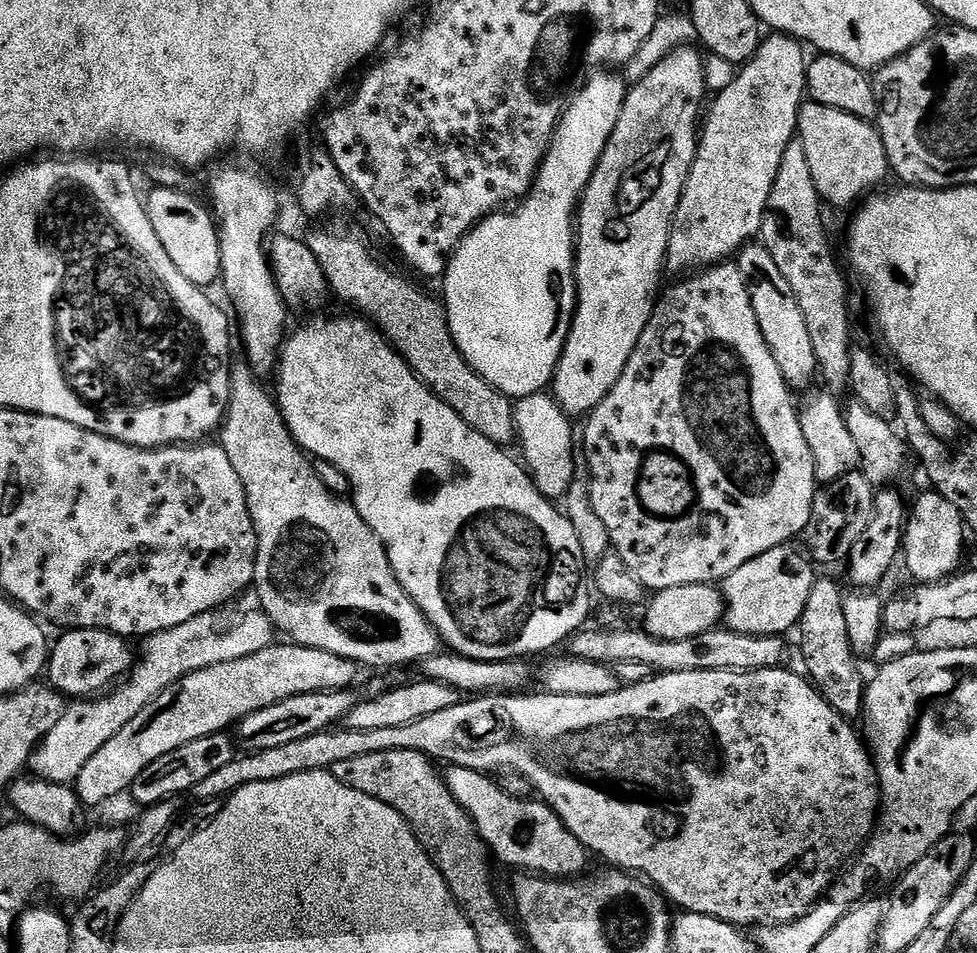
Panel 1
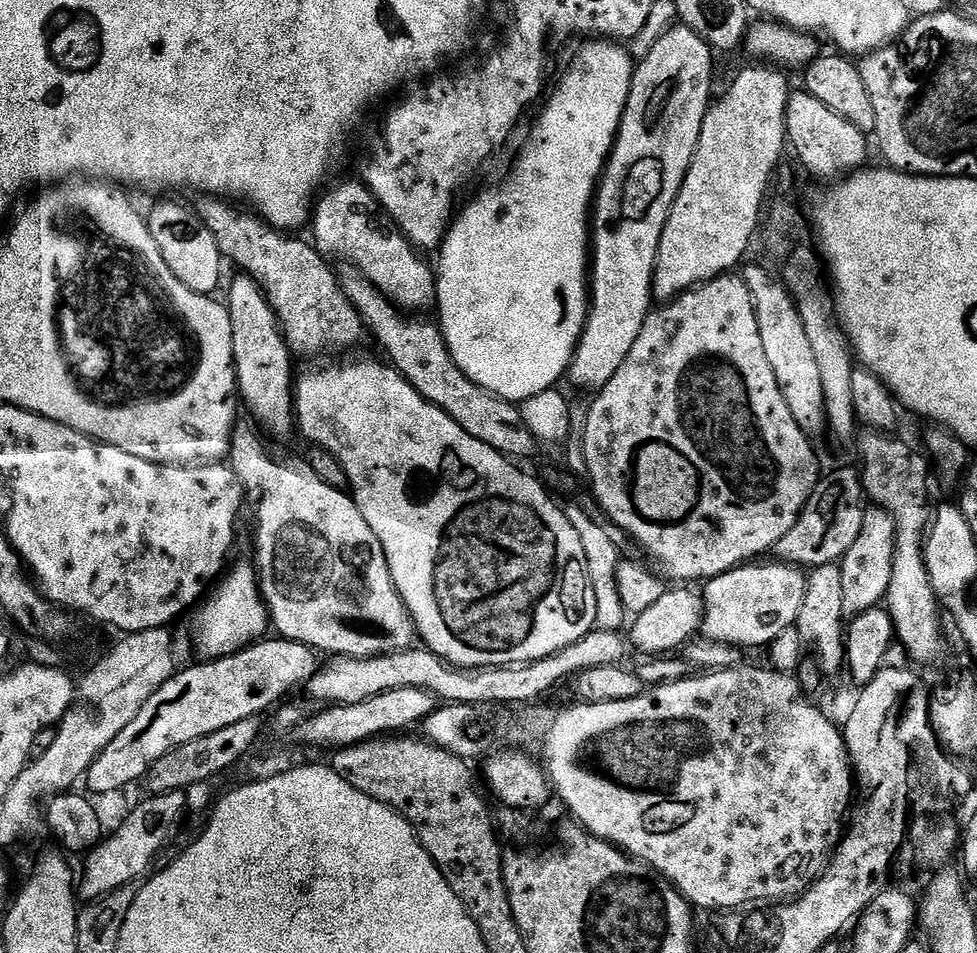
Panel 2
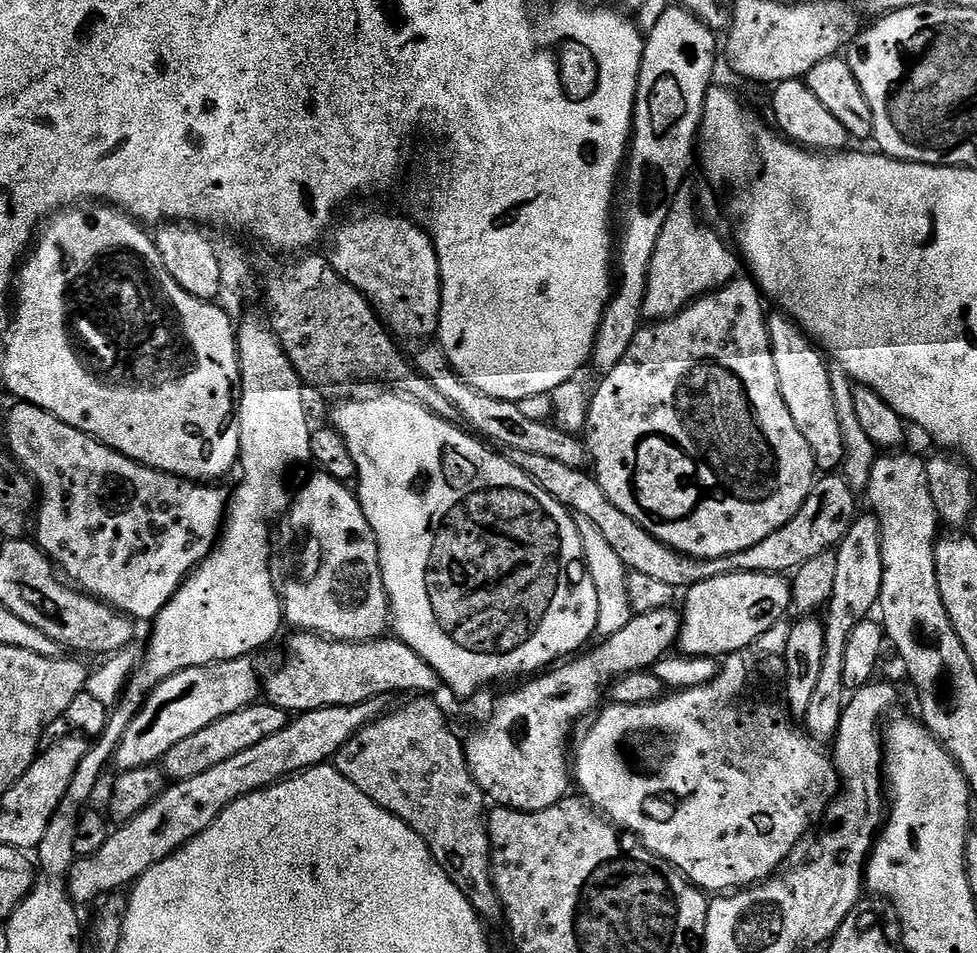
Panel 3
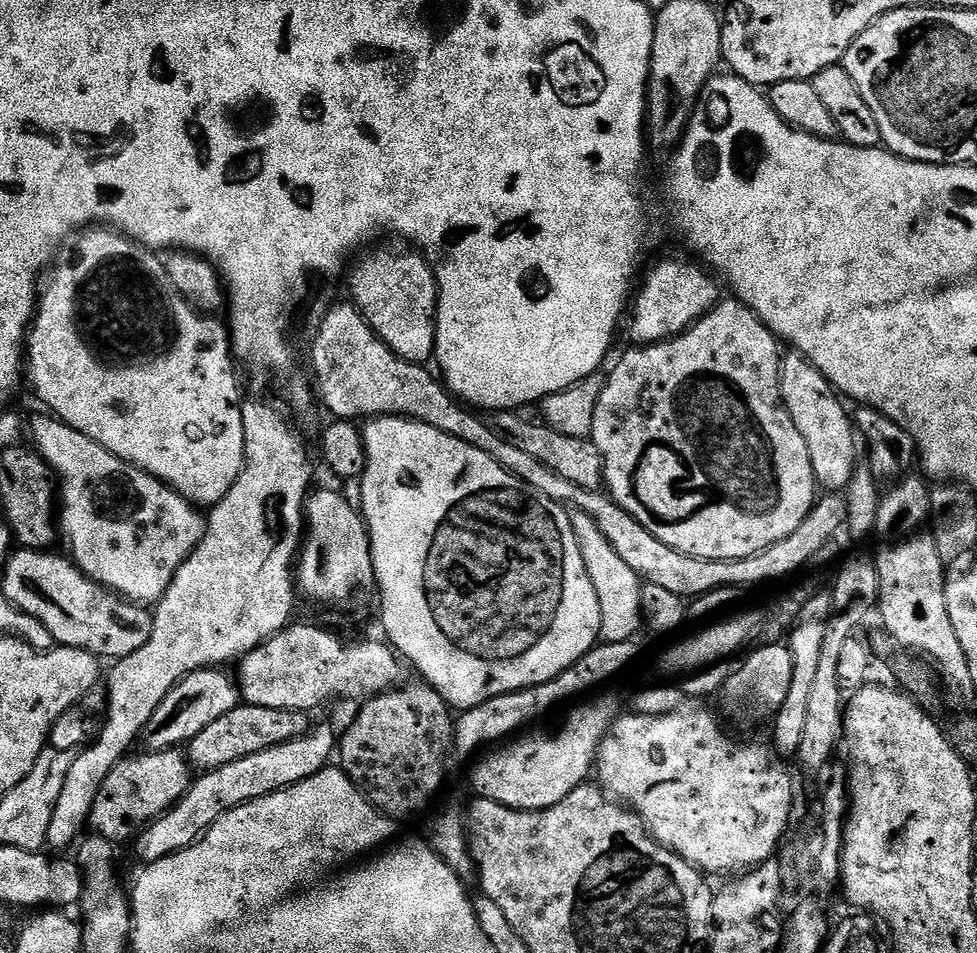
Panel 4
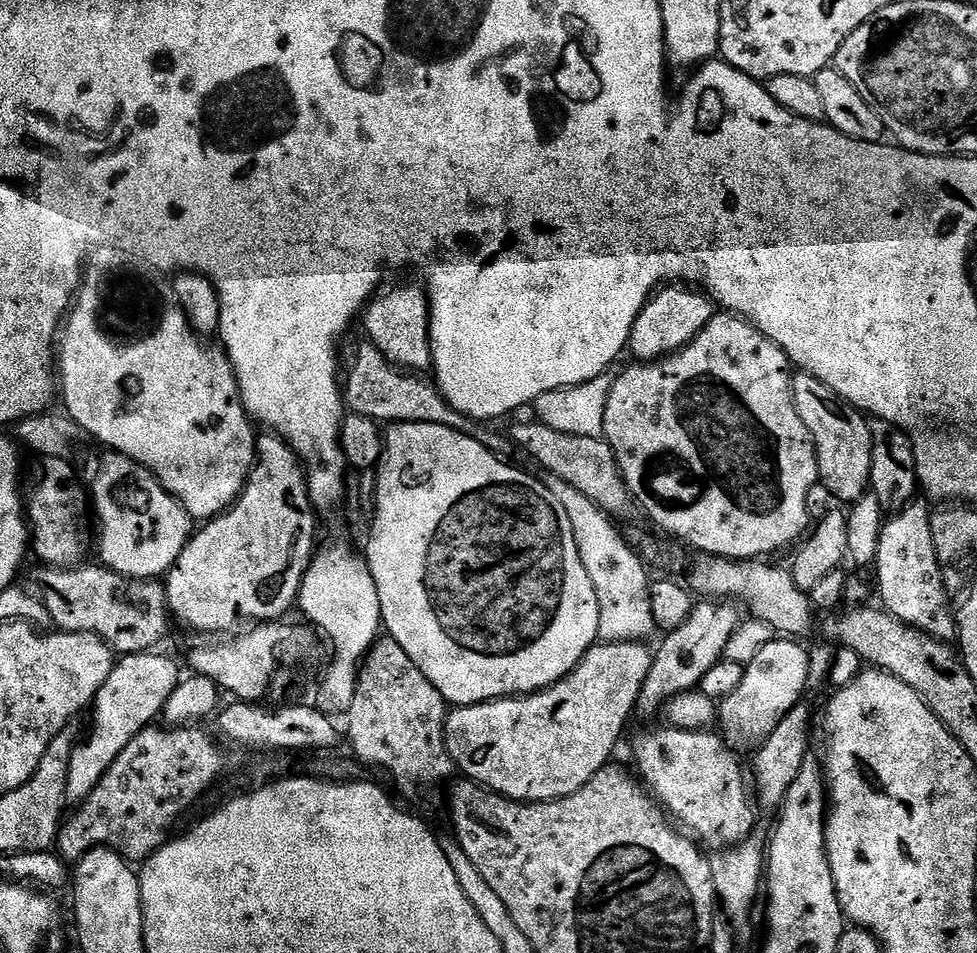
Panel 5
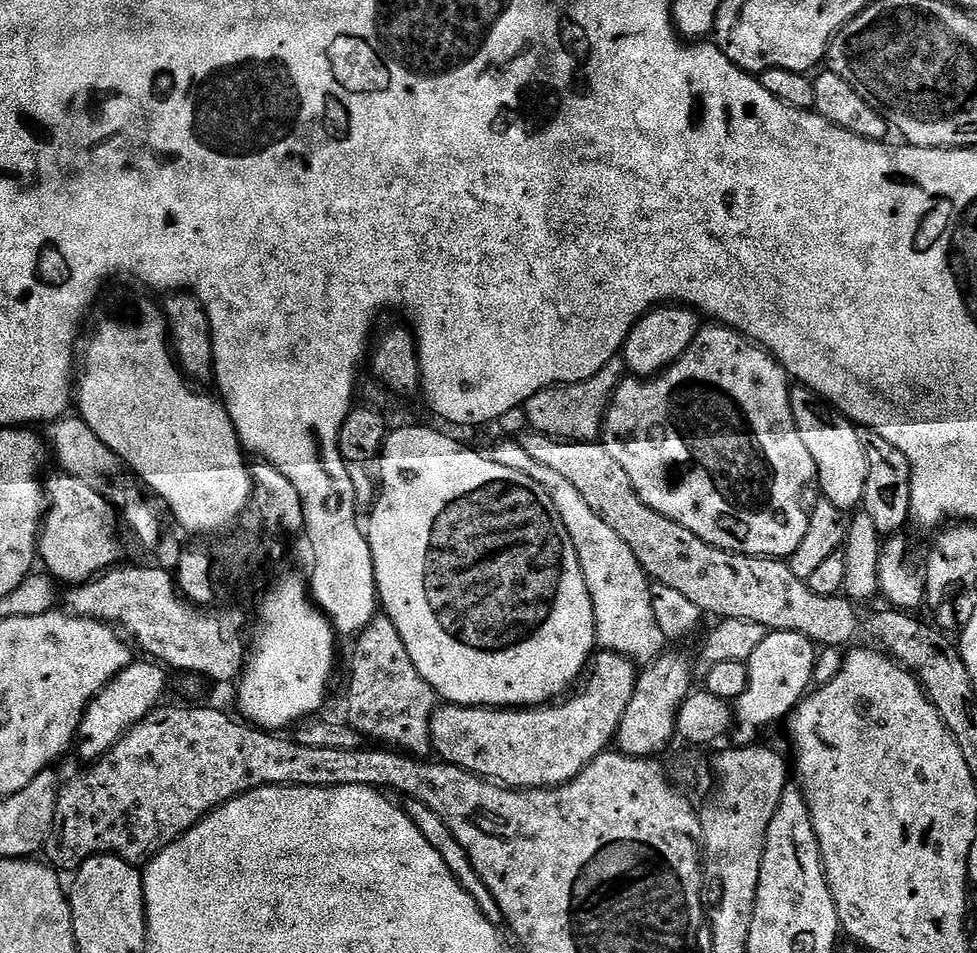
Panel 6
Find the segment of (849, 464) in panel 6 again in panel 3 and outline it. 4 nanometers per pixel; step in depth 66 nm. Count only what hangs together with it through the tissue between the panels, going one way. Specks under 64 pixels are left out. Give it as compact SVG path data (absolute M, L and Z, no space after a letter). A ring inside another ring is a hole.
M782 312L774 314L767 317L768 336L783 401L790 410L790 418L794 418L794 426L798 426L806 438L817 469L824 474L835 473L844 463L844 443L842 422L838 422L838 410L834 408L833 391L830 390L829 365L826 366L825 357L817 349L812 350L811 339L791 317Z

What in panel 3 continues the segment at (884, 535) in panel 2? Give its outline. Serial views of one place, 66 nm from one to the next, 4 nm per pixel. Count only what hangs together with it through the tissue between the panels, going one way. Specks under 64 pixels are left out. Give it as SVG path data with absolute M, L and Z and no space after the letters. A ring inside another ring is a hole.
M871 514L857 515L848 533L841 538L835 554L838 558L838 570L834 573L834 594L826 605L828 616L824 620L826 658L822 658L822 675L818 678L818 687L814 690L810 706L802 718L803 727L817 742L835 741L846 703L843 670L848 639L859 623L873 615L874 609L880 603L884 566L882 538L876 517Z

